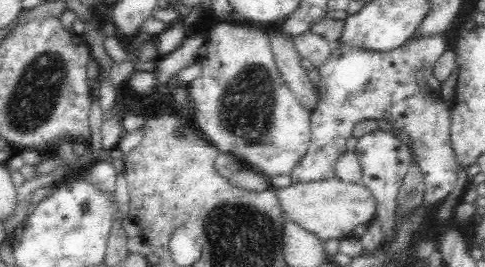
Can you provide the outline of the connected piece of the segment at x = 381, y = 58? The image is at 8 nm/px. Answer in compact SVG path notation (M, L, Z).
M442 34L409 39L403 46L388 51L367 51L359 47L334 45L329 58L318 68L320 80L317 109L310 114L311 135L307 153L290 173L292 183L316 182L335 178L337 159L346 152L346 144L352 136L357 122L364 120L386 119L391 128L407 132L417 165L424 177L424 205L443 201L455 191L459 163L456 161L453 143L451 143L451 110L442 98L441 81L435 78L433 70L437 59L447 50L447 40Z

